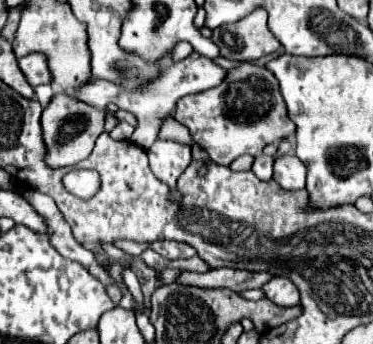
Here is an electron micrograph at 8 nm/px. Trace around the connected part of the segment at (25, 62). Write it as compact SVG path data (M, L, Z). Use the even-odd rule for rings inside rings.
M26 55L26 57L18 59L18 63L20 63L24 77L28 79L28 83L32 87L38 87L42 83L50 83L50 71L46 67L44 55Z

